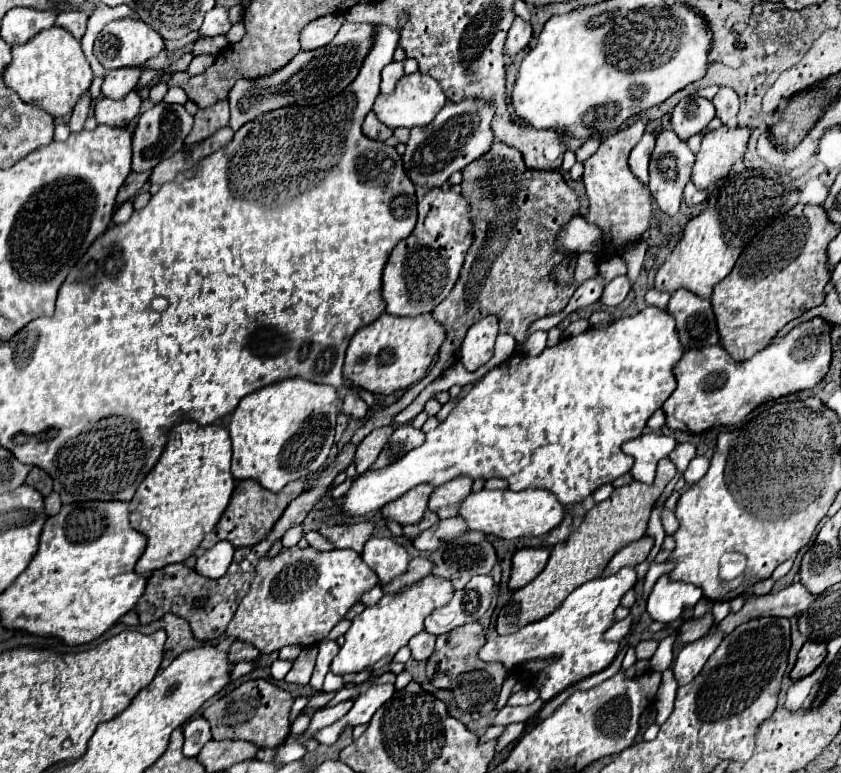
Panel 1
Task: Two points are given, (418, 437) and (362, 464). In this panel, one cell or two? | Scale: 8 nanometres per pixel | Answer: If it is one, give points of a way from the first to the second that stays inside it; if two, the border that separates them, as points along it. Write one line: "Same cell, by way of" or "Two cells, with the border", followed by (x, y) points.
Two cells, with the border (368, 471), (368, 469), (375, 463), (375, 460), (377, 460), (377, 458), (379, 457), (381, 450), (388, 444), (389, 438), (391, 438), (396, 429)

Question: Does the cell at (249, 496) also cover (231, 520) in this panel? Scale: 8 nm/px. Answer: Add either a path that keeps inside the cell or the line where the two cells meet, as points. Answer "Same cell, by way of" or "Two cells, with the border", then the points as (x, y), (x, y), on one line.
Same cell, by way of (248, 517), (238, 521)

